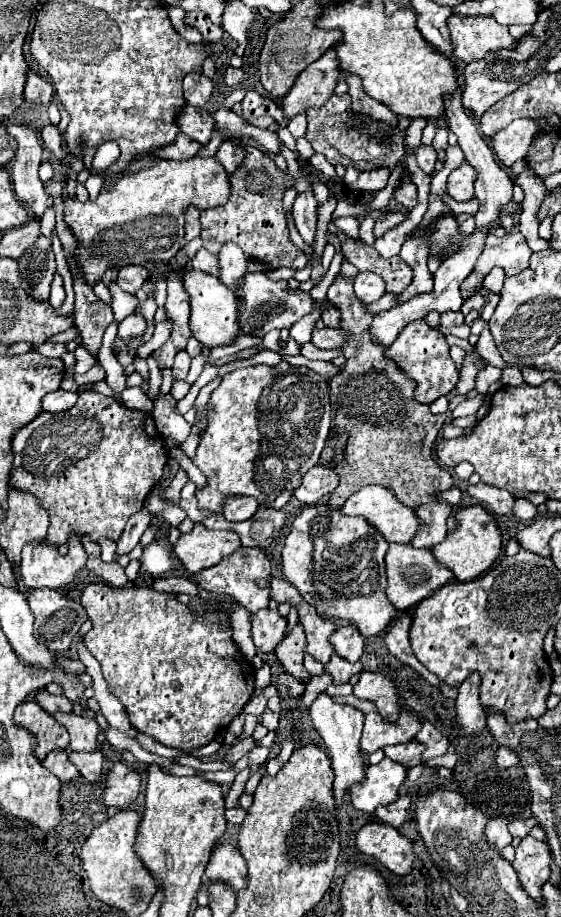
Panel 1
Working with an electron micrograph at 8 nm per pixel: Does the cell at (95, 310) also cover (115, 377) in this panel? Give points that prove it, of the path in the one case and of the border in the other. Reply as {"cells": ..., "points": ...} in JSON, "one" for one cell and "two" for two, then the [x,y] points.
{"cells":"two","points":[[96,358],[100,353],[100,349],[102,347],[103,335],[108,326],[113,322],[113,320]]}

